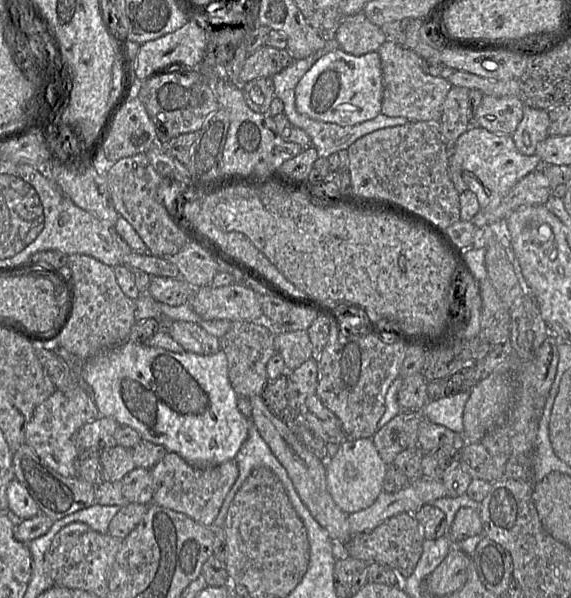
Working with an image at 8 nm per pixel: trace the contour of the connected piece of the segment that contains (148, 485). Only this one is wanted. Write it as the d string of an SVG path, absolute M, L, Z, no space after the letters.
M135 467L121 480L122 494L131 503L153 503L154 481L151 470Z

